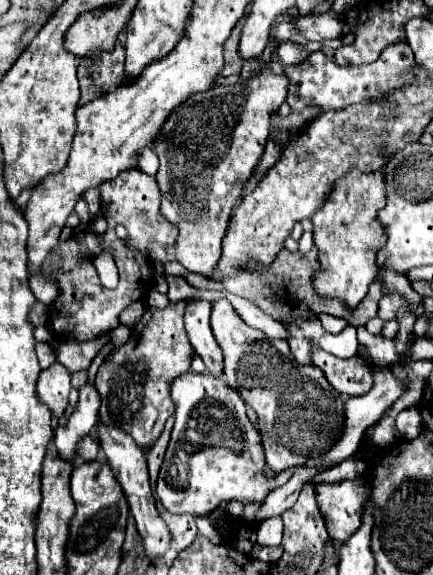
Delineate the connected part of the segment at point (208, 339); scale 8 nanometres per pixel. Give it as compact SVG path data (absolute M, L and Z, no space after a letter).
M192 299L186 305L184 323L186 323L186 331L188 331L194 351L204 359L206 369L214 377L220 377L222 375L222 351L210 329L210 303Z

